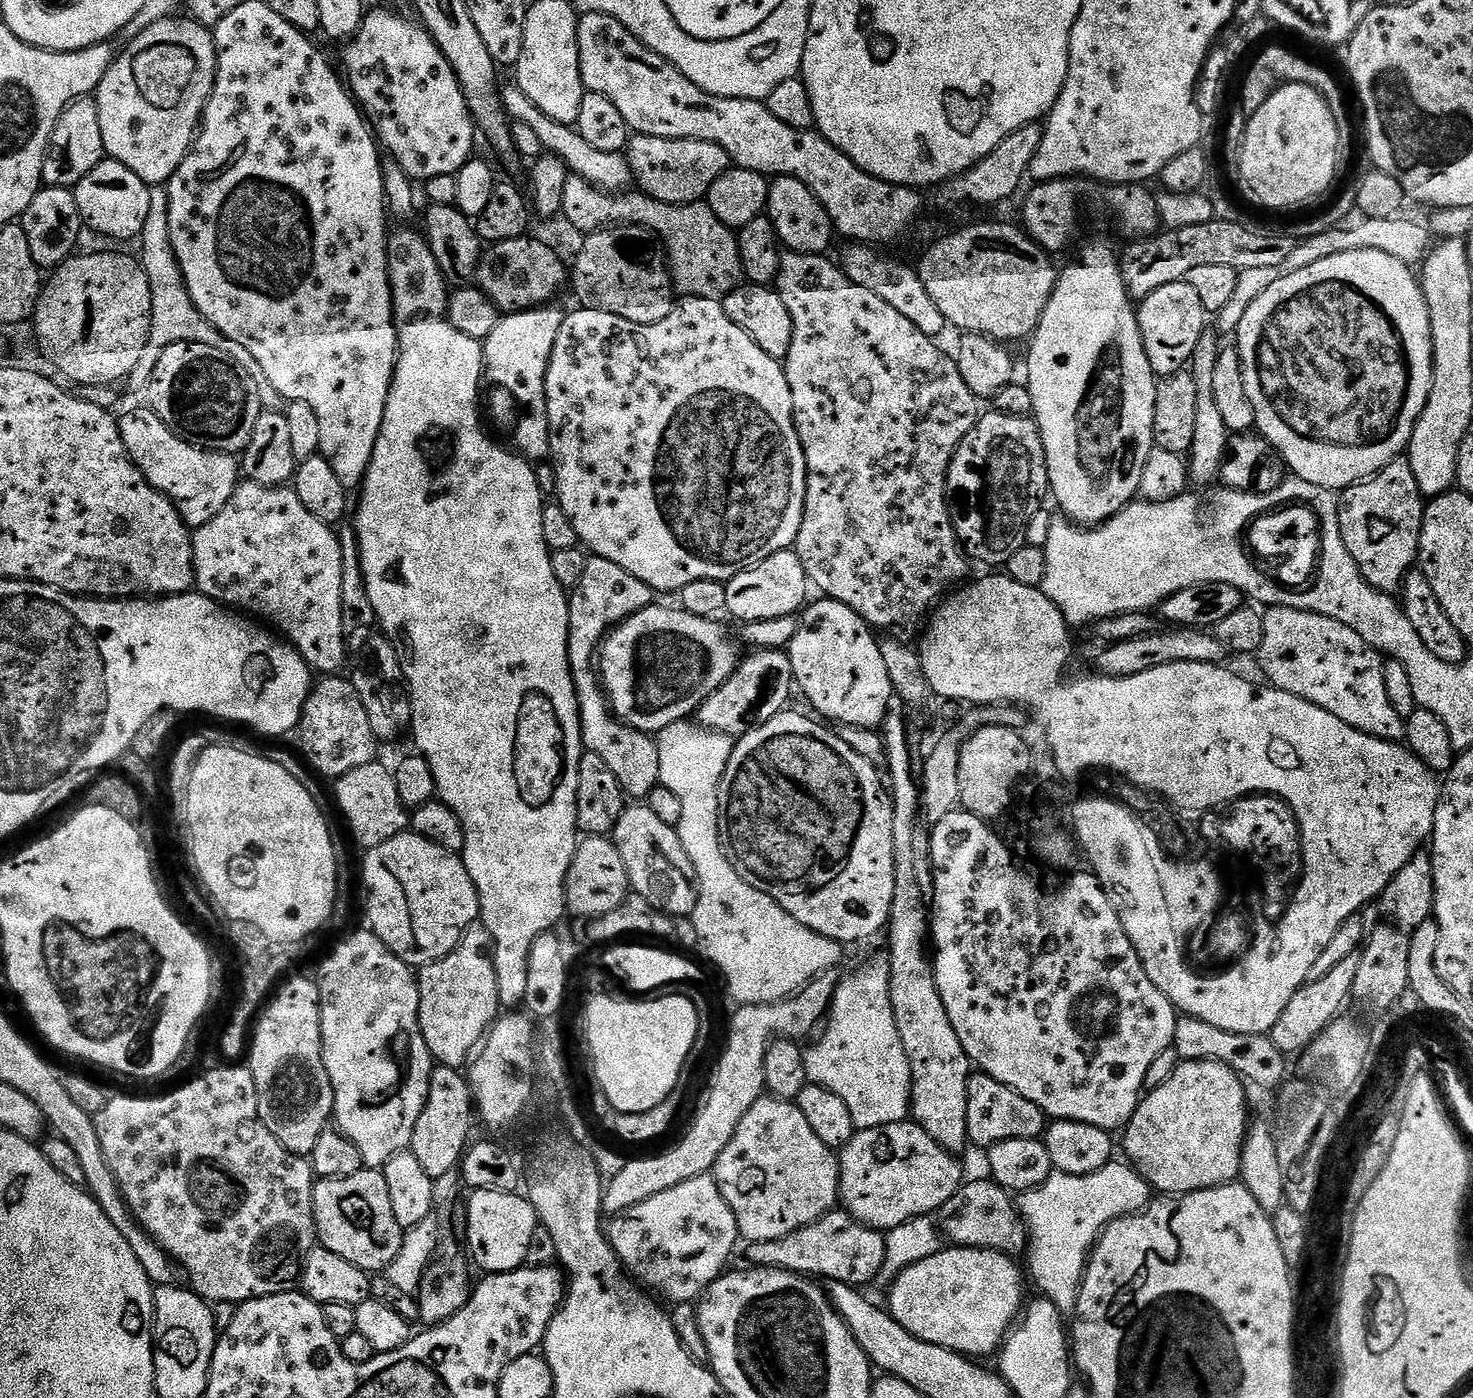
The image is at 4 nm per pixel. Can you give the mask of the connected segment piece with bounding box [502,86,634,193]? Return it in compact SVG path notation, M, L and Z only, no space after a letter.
M505 87L502 95L504 109L508 111L509 117L521 124L528 124L534 130L534 134L538 134L538 142L542 142L544 152L559 156L560 161L568 168L571 175L586 178L590 183L606 192L617 193L627 189L633 183L634 177L627 155L594 150L594 146L590 146L590 142L586 142L586 138L582 138L582 134L577 132L573 125L554 122L550 118L546 118L546 114L542 114L542 110L538 110L538 106L534 106L534 102L530 102L530 98L526 98L526 94L522 94L522 90L518 87Z

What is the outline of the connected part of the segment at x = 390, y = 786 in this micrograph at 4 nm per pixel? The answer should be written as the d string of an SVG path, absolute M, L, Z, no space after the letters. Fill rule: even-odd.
M380 762L366 766L358 766L358 770L350 770L350 774L339 777L336 784L336 804L352 831L352 836L367 850L382 846L390 838L399 836L410 824L409 809L398 798L397 787L389 769L384 769Z

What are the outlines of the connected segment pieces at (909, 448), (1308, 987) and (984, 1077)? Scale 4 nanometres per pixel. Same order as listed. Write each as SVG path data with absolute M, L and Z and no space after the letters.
M785 251L780 258L780 273L777 274L774 285L776 291L780 293L782 302L786 302L786 310L790 310L792 337L790 350L784 355L782 363L786 382L790 382L790 398L794 398L796 433L808 467L802 526L798 530L794 551L802 562L813 589L821 588L824 591L821 593L827 599L837 600L850 606L850 610L857 612L868 623L868 627L877 633L884 632L880 634L899 642L908 642L911 641L912 627L920 619L923 621L933 605L943 601L965 579L963 576L970 567L970 561L964 555L959 540L956 539L956 531L948 513L948 499L944 497L944 487L950 462L962 438L970 434L970 430L980 419L982 404L970 390L970 386L962 382L962 374L955 359L951 355L947 356L936 345L935 339L924 335L908 318L904 318L894 310L889 302L884 302L878 295L852 282L845 269L839 263L831 264L828 258L824 254Z
M1359 952L1350 954L1345 961L1338 962L1338 966L1334 966L1334 970L1330 970L1330 974L1325 974L1323 978L1317 980L1309 980L1294 994L1294 998L1290 998L1286 1010L1282 1010L1282 1018L1278 1018L1278 1022L1274 1022L1270 1033L1278 1050L1285 1054L1303 1053L1332 1025L1332 1021L1341 1015L1340 1007L1346 1002L1349 1003L1354 977L1358 975L1360 962Z
M977 1071L968 1078L968 1105L966 1106L966 1126L969 1141L977 1144L981 1150L987 1150L998 1142L1006 1142L1010 1138L1043 1137L1046 1131L1046 1117L1043 1110L1034 1106L1022 1094L1010 1090L1010 1086L1002 1086L994 1078L982 1071Z

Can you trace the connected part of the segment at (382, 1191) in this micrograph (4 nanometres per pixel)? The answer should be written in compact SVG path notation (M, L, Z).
M361 1170L358 1174L350 1174L350 1178L317 1179L312 1186L312 1205L316 1234L319 1243L326 1250L334 1250L334 1254L346 1258L346 1262L354 1262L354 1266L369 1274L383 1273L394 1262L394 1258L398 1258L405 1229L400 1227L398 1218L394 1218L394 1210L390 1207L390 1190L386 1190L383 1171Z

